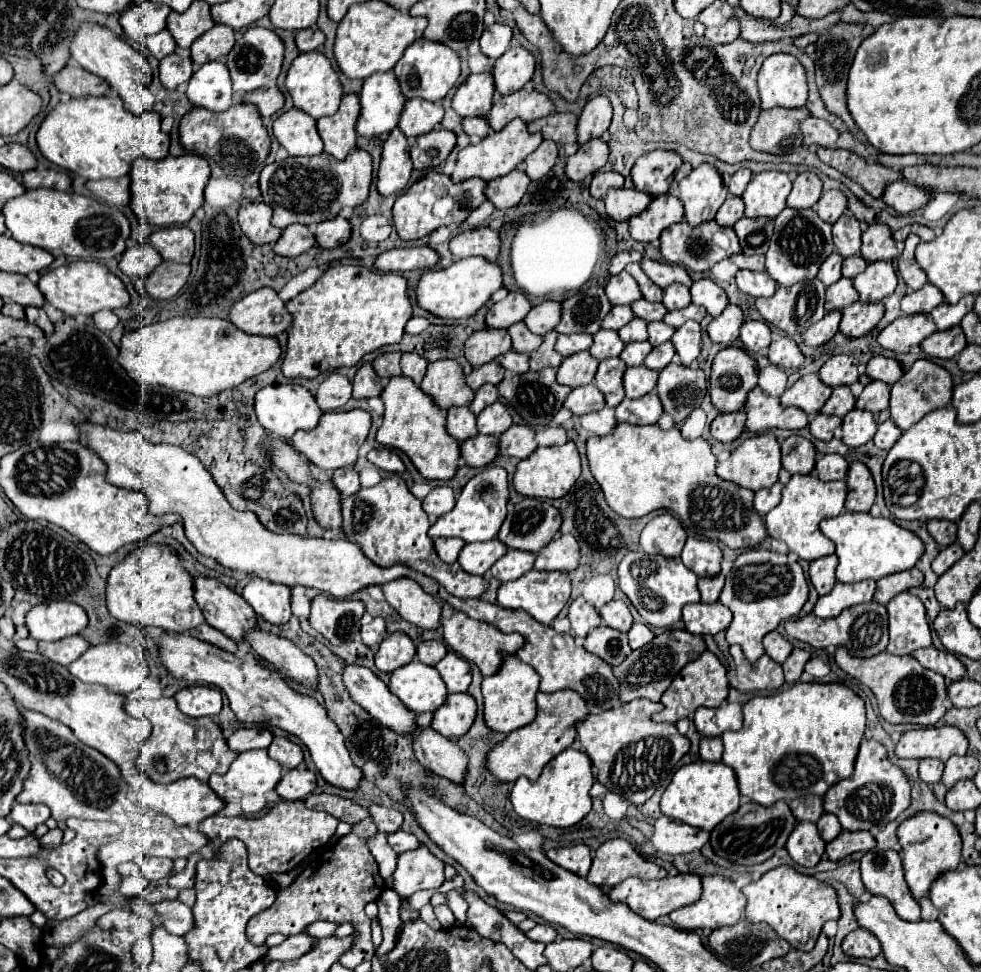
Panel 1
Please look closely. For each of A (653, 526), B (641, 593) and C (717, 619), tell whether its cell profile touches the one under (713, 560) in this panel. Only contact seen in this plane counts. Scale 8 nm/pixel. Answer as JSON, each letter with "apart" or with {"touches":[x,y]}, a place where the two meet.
{"A":{"touches":[683,546]},"B":{"touches":[689,568]},"C":"apart"}

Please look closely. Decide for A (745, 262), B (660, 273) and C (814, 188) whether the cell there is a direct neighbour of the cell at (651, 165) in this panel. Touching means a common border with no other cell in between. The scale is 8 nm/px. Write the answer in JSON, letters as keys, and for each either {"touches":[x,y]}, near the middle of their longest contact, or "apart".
{"A":"apart","B":"apart","C":"apart"}

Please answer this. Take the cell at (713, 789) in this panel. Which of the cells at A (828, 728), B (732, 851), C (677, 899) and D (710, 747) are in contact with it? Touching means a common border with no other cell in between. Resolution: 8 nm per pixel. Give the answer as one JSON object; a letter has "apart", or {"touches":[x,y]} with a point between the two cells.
{"A":{"touches":[735,777]},"B":{"touches":[727,816]},"C":"apart","D":{"touches":[709,761]}}

